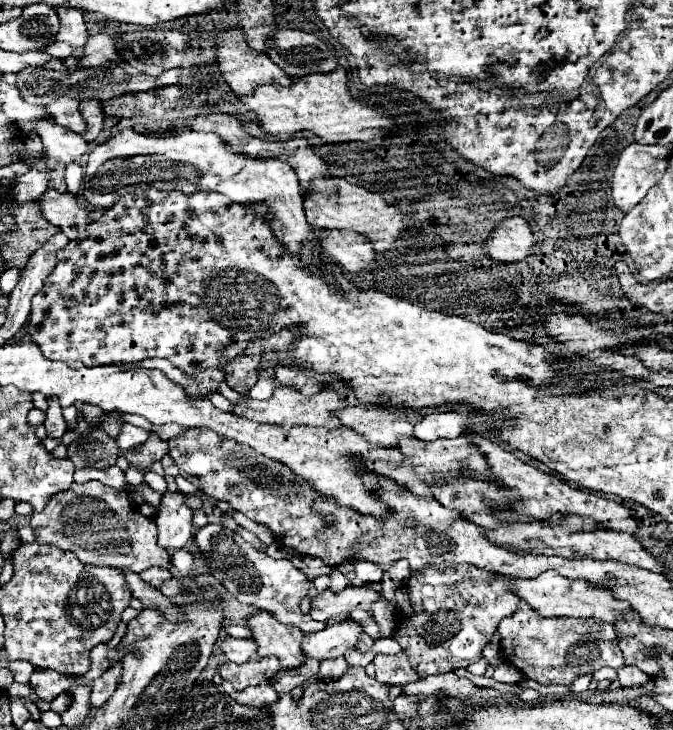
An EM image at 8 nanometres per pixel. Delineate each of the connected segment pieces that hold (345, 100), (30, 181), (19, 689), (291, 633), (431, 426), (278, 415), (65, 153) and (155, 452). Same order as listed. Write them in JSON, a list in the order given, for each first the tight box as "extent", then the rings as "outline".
[{"extent":[239,67,393,145],"outline":[[[337,67],[331,73],[311,73],[293,79],[289,87],[279,83],[261,85],[251,95],[241,95],[239,101],[249,105],[267,135],[275,135],[279,139],[291,139],[301,131],[309,131],[327,143],[363,141],[379,145],[393,125],[391,117],[379,117],[377,107],[349,97],[347,75],[343,67]]]},{"extent":[13,169,51,203],"outline":[[[31,169],[29,173],[21,175],[15,179],[15,189],[13,189],[13,195],[17,201],[25,203],[25,201],[35,201],[45,189],[47,189],[47,177],[49,177],[51,171],[37,171],[37,169]]]},{"extent":[5,682,33,698],"outline":[[[13,682],[9,687],[7,687],[7,689],[5,689],[5,693],[7,693],[9,698],[30,697],[33,694],[33,689],[28,684]]]},{"extent":[247,609,305,669],"outline":[[[263,609],[247,617],[247,627],[251,629],[251,639],[257,643],[257,651],[275,655],[287,669],[295,669],[305,661],[301,657],[303,631],[299,627],[279,623],[273,613]]]},{"extent":[413,411,469,441],"outline":[[[431,411],[417,423],[413,437],[421,441],[437,441],[437,439],[455,439],[461,435],[461,427],[467,425],[469,415],[457,411]]]},{"extent":[251,387,345,429],"outline":[[[275,387],[273,395],[267,401],[251,401],[251,415],[255,419],[255,413],[259,413],[259,419],[265,419],[267,423],[279,423],[285,429],[291,429],[295,425],[339,427],[341,423],[333,417],[333,411],[337,411],[341,405],[345,405],[345,399],[341,399],[333,389],[323,389],[311,397],[305,397],[289,387]]]},{"extent":[33,119,89,167],"outline":[[[49,119],[37,121],[37,125],[33,127],[33,131],[41,137],[45,151],[47,151],[47,159],[45,165],[55,167],[55,163],[73,163],[73,161],[81,161],[81,157],[89,151],[89,143],[85,143],[85,139]]]},{"extent":[125,433,169,469],"outline":[[[151,433],[151,437],[143,443],[143,447],[137,451],[137,453],[127,453],[125,457],[131,461],[133,467],[137,469],[147,469],[151,463],[155,461],[161,461],[161,457],[169,451],[169,445],[167,441],[161,441],[159,437],[155,437]]]}]

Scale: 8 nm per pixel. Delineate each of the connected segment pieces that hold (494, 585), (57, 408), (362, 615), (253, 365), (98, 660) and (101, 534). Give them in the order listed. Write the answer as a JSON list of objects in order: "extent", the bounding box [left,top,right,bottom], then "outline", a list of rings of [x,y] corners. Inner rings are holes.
[{"extent":[393,565,519,677],"outline":[[[471,565],[411,571],[405,589],[411,599],[413,617],[397,619],[393,639],[399,641],[419,677],[423,677],[423,673],[449,673],[479,661],[481,651],[491,641],[499,621],[511,617],[513,609],[519,605],[519,597],[509,593],[509,577],[493,575]]]},{"extent":[47,397,67,439],"outline":[[[49,397],[49,409],[47,409],[47,415],[49,415],[49,437],[55,437],[55,439],[61,439],[63,433],[67,431],[67,423],[61,415],[61,405],[55,397]]]},{"extent":[351,608,379,639],"outline":[[[358,608],[353,609],[353,611],[351,611],[351,619],[353,619],[355,623],[359,623],[367,635],[371,635],[371,637],[375,637],[375,639],[379,637],[379,625],[375,623],[375,619],[371,617],[369,611],[363,611],[363,609]]]},{"extent":[223,357,259,395],"outline":[[[243,357],[223,367],[225,381],[231,389],[235,389],[241,395],[247,395],[249,389],[257,383],[257,365],[259,357]],[[233,375],[233,377],[231,377]]]},{"extent":[79,645,109,685],"outline":[[[97,645],[97,649],[93,649],[93,653],[91,653],[91,669],[79,677],[81,685],[89,685],[93,679],[103,675],[103,671],[107,671],[107,669],[109,669],[107,645]]]},{"extent":[31,483,171,573],"outline":[[[97,483],[95,491],[85,491],[87,487],[75,485],[71,491],[53,497],[41,513],[31,515],[31,527],[39,541],[47,545],[57,545],[63,551],[71,551],[89,565],[109,565],[121,569],[133,569],[141,573],[149,567],[169,569],[171,557],[167,549],[157,545],[157,525],[153,519],[143,517],[135,505],[131,505],[129,495]]]}]

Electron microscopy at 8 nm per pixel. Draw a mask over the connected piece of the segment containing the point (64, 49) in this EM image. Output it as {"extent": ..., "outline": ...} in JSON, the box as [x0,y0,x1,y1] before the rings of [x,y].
{"extent":[45,41,71,59],"outline":[[[55,41],[55,43],[51,43],[49,47],[45,47],[45,53],[53,55],[53,57],[57,57],[57,59],[65,59],[65,57],[71,57],[71,47],[69,47],[67,43]]]}

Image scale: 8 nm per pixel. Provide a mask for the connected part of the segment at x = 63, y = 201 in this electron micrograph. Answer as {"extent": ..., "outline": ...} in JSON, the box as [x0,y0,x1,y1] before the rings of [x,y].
{"extent":[39,189,89,239],"outline":[[[47,189],[39,197],[39,207],[43,217],[59,227],[69,239],[77,237],[85,225],[89,225],[87,211],[79,205],[79,197],[71,193],[57,193],[55,189]]]}

